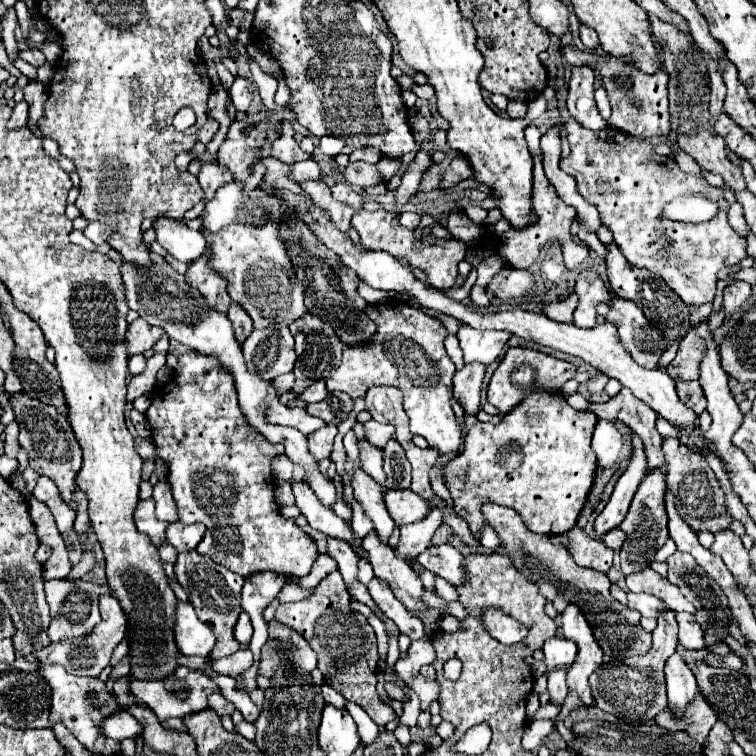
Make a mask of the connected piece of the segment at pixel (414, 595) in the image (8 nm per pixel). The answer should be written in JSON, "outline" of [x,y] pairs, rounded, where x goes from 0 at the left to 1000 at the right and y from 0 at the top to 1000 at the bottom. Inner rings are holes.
{"outline":[[[488,704],[478,714],[478,722],[488,733],[488,743],[493,749],[496,762],[515,770],[520,786],[536,799],[536,804],[549,807],[549,810],[562,810],[565,804],[557,796],[557,786],[562,778],[554,762],[544,754],[544,749],[536,741],[525,738],[517,722],[501,714],[499,704]]]}

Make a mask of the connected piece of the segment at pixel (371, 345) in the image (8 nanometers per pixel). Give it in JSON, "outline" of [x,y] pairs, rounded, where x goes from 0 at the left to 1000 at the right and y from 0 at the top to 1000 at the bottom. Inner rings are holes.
{"outline":[[[525,397],[485,402],[483,415],[499,429],[499,439],[485,455],[456,458],[451,484],[438,500],[430,501],[435,519],[456,519],[472,529],[480,526],[491,511],[522,511],[533,519],[533,537],[544,556],[544,571],[560,577],[567,590],[583,601],[604,595],[610,587],[610,569],[597,540],[597,503],[602,481],[586,458],[586,450],[591,447],[586,426],[554,407],[546,407],[541,399],[525,402]]]}

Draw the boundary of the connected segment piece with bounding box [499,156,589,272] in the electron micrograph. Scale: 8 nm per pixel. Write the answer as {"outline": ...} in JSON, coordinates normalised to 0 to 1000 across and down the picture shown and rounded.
{"outline":[[[705,206],[705,275],[710,278],[710,296],[694,302],[694,304],[671,304],[663,315],[660,315],[660,339],[668,341],[679,354],[700,354],[710,339],[716,325],[721,325],[726,317],[735,317],[743,321],[742,331],[745,331],[745,341],[747,341],[747,352],[755,360],[763,360],[763,352],[769,347],[776,344],[779,339],[779,328],[769,320],[761,320],[757,311],[753,310],[755,294],[763,286],[763,278],[758,272],[750,272],[734,254],[734,249],[726,243],[716,212],[710,206]]]}

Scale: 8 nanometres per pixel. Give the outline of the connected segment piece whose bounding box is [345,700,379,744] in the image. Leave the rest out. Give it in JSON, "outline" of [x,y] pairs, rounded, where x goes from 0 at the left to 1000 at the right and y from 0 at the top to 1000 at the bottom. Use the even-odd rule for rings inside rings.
{"outline":[[[459,926],[459,929],[456,929],[456,937],[459,937],[459,942],[467,947],[472,963],[475,963],[475,974],[478,974],[478,979],[480,979],[483,984],[491,984],[493,976],[501,971],[499,958],[485,947],[485,942],[483,942],[475,931],[467,931],[467,929]]]}

